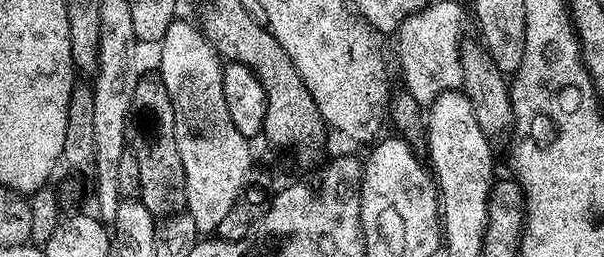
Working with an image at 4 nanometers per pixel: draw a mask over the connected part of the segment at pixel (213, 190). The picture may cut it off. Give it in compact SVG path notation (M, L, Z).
M176 20L169 24L162 42L158 43L159 71L157 77L165 84L165 92L173 104L173 120L177 132L177 152L181 152L181 164L185 164L185 184L187 185L187 205L185 212L193 218L198 233L207 236L218 231L221 220L229 213L229 208L239 199L239 193L248 185L247 173L251 170L252 143L233 124L229 107L225 104L223 87L224 63L215 47L207 41L206 34L194 21Z

